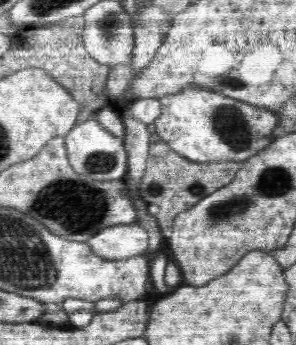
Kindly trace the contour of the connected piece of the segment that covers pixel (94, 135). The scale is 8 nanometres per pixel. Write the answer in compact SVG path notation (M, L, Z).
M94 116L74 125L65 136L68 159L75 172L93 181L125 180L128 171L125 140L104 131Z

